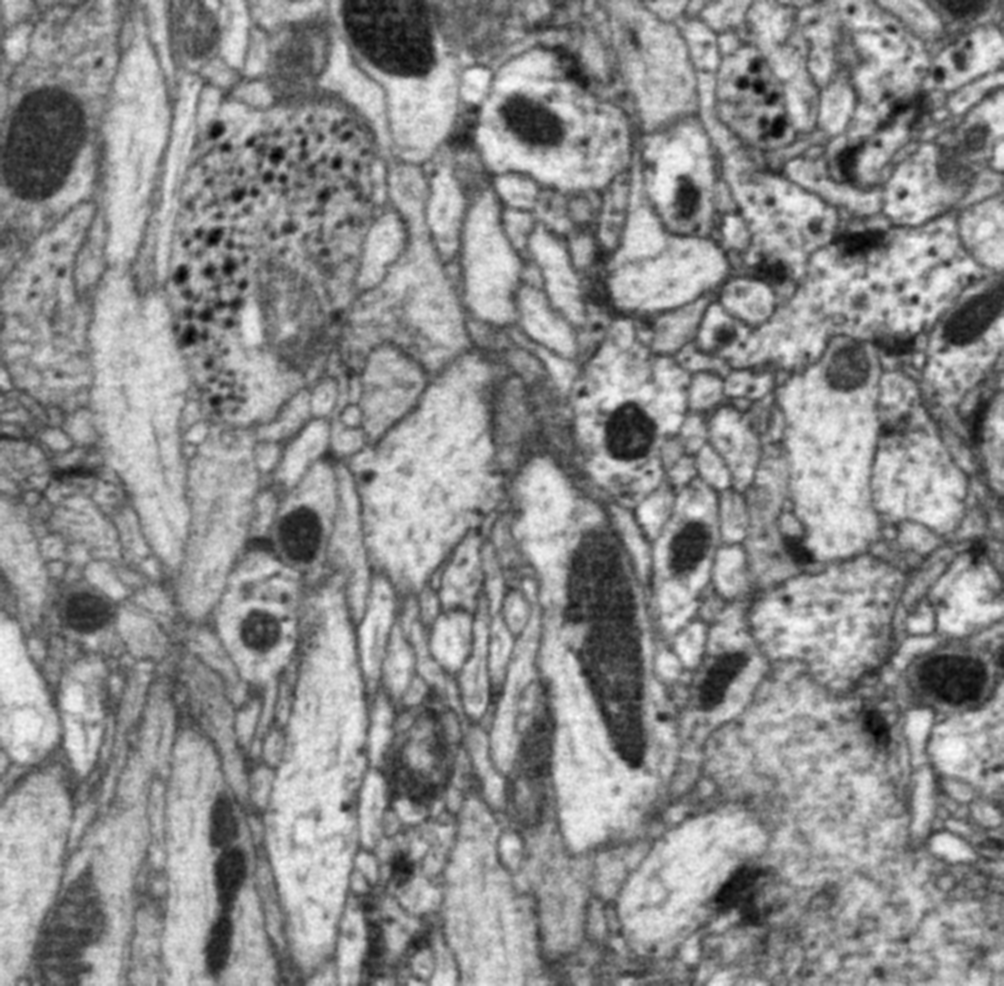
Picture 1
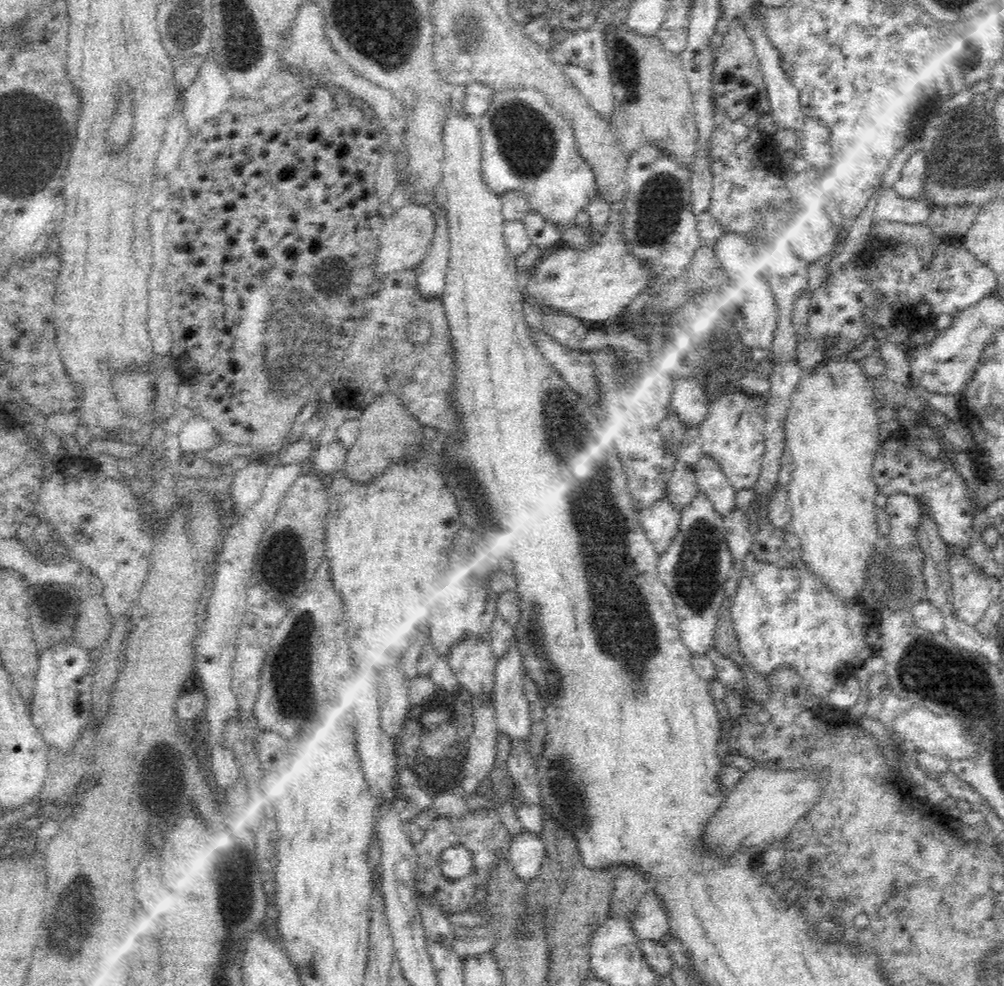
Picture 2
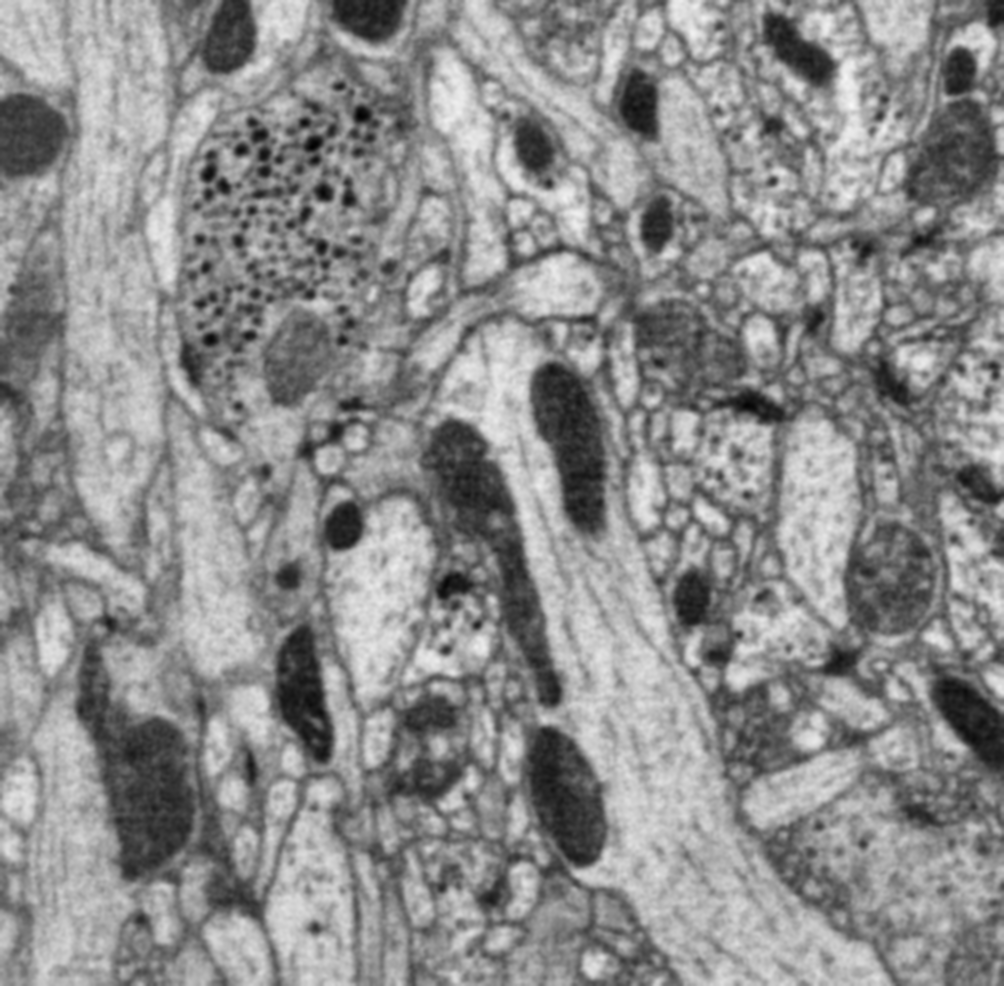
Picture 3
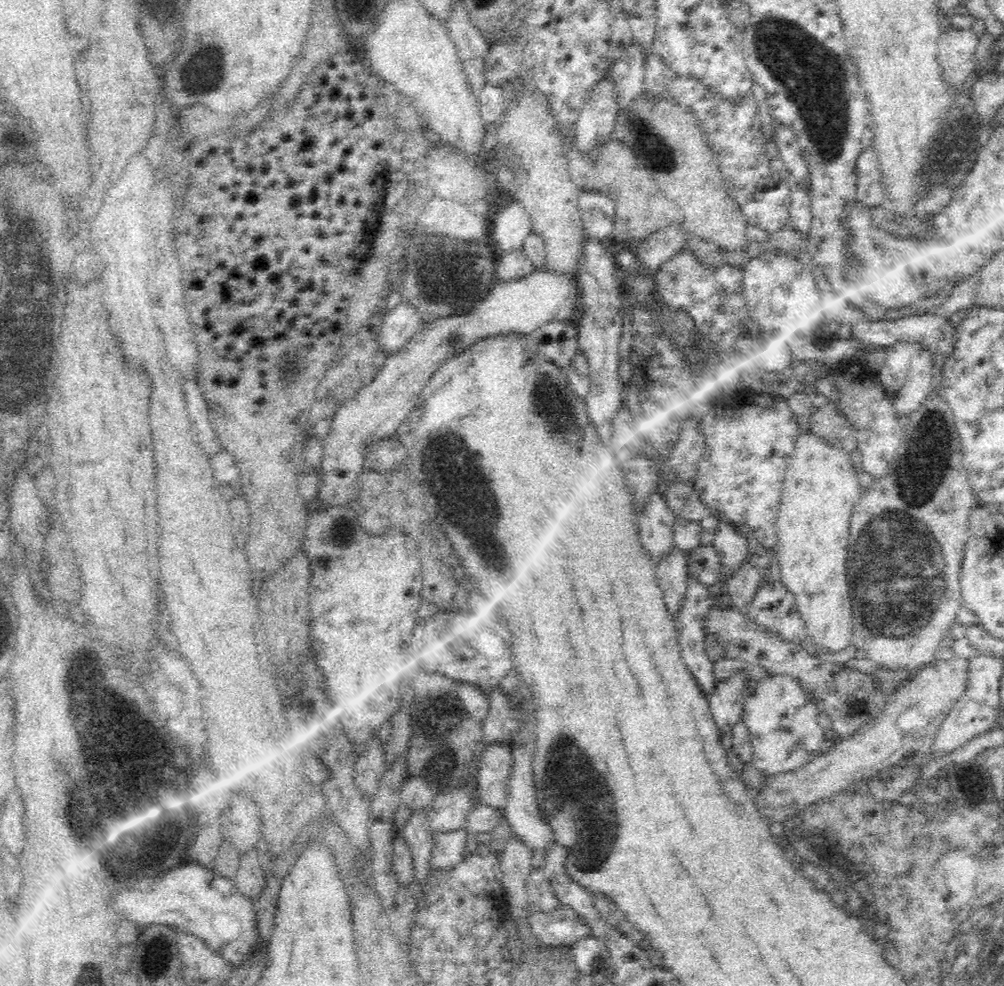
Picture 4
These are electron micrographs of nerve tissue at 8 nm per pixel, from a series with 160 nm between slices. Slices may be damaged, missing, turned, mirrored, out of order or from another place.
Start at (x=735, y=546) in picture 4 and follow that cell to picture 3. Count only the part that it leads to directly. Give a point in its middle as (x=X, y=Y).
(x=719, y=526)

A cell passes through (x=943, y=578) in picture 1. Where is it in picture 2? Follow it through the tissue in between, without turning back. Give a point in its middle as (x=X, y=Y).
(x=973, y=593)

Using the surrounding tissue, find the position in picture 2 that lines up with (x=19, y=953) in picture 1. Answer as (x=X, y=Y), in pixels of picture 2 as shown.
(x=7, y=977)

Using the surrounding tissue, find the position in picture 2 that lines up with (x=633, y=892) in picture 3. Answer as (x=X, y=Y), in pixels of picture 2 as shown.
(x=638, y=886)

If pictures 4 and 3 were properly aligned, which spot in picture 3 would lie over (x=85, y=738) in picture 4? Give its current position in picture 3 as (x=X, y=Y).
(x=90, y=734)

